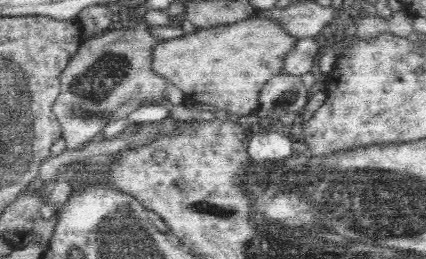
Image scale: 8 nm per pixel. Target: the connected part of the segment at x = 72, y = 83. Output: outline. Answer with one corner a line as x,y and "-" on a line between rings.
136,22
126,30
112,30
102,33
100,38
84,39
68,61
59,76
61,91
52,106
66,149
85,146
87,142
98,139
110,122
126,118
138,110
142,106
142,98
146,102
156,102
166,97
164,92
170,81
152,70
152,50
162,40
154,38
148,30
148,24

